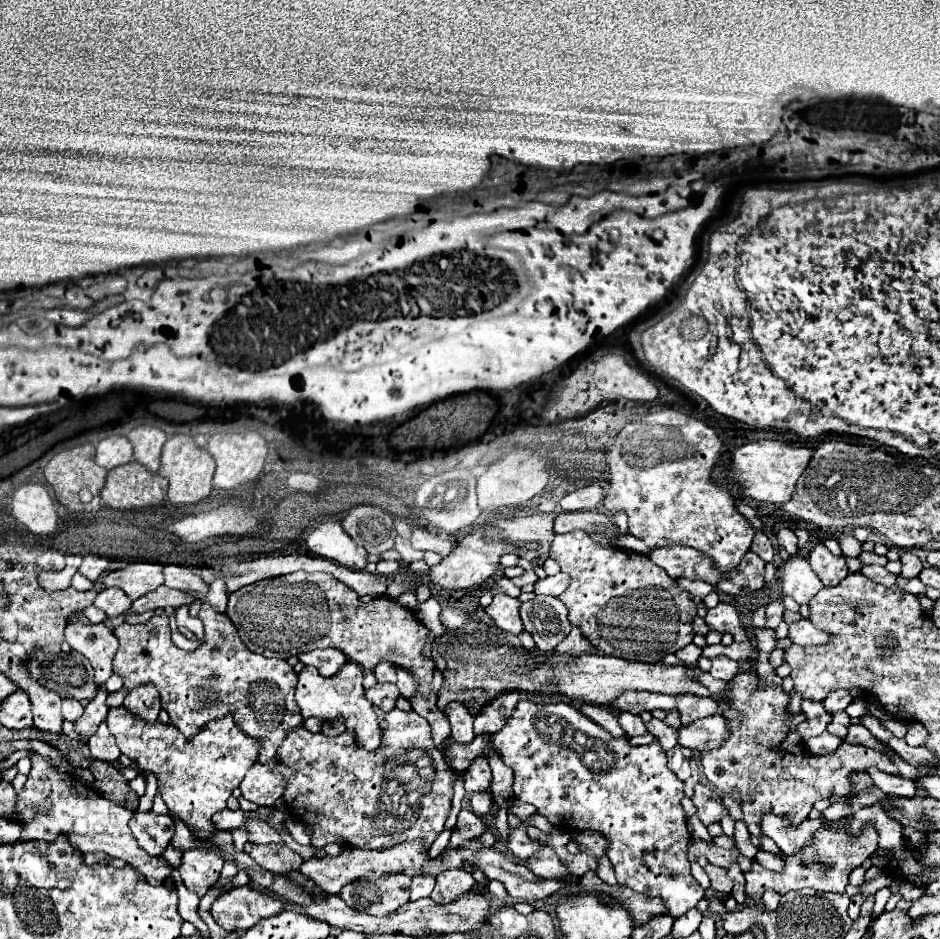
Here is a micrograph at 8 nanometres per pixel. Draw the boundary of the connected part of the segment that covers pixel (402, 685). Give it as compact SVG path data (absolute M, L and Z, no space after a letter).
M397 668L397 678L399 678L397 680L397 688L399 688L401 696L403 698L411 698L415 688L417 688L417 682L407 674L407 670L401 670L401 668Z

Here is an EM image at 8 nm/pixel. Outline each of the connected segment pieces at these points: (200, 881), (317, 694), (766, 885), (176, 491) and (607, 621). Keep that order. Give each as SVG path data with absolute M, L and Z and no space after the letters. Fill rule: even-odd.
M191 848L183 854L179 874L183 878L183 884L201 898L219 880L221 868L223 862L215 852L207 852L203 848Z
M347 661L335 676L321 676L313 666L305 666L299 672L299 682L295 690L295 702L301 708L303 720L315 716L319 720L333 720L339 714L345 718L347 728L353 728L357 732L357 744L365 750L377 750L381 744L381 728L377 722L377 716L373 712L373 704L365 698L363 688L363 670L355 662ZM377 724L377 728L375 728Z
M849 816L841 818L839 824L829 822L829 826L823 826L821 830L817 830L817 834L813 836L813 842L805 850L791 856L781 854L781 858L785 860L785 868L781 872L767 870L753 860L751 870L743 872L747 898L753 904L759 904L765 890L775 890L781 896L787 894L789 890L801 890L801 888L813 888L819 892L839 892L839 894L845 892L851 870L861 866L877 850L877 830L873 830L873 826L865 826L865 830L861 830L861 834L853 838L853 834L849 834L847 818Z
M175 434L163 446L159 474L169 480L167 498L173 504L179 504L179 506L197 504L211 494L211 480L213 480L213 474L215 474L215 462L213 462L213 456L207 450L199 448L191 436Z
M581 530L557 534L551 544L549 556L561 566L563 572L571 576L569 588L559 596L569 610L569 622L581 630L581 634L589 640L591 646L595 646L595 650L603 654L613 652L613 656L623 660L655 664L661 662L665 654L675 654L677 650L693 642L695 632L691 628L691 620L697 616L697 604L689 600L689 592L681 590L677 582L669 578L665 570L653 566L647 556L621 548L601 548Z

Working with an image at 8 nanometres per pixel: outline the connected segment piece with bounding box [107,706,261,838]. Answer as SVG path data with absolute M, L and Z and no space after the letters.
M123 706L109 710L107 726L117 740L121 754L131 758L141 772L153 772L157 776L167 808L201 838L215 832L211 816L225 808L233 788L241 784L245 772L257 762L261 746L257 738L249 738L241 732L231 714L217 722L209 722L197 736L193 736L193 740L185 740L175 726L137 720Z

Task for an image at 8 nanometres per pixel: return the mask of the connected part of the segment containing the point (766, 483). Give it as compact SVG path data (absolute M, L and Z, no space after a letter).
M759 440L745 446L739 446L731 454L731 464L725 480L733 486L741 486L743 492L759 502L771 502L771 504L783 504L789 502L795 490L797 478L807 468L809 460L813 456L813 450L809 448L797 448L779 440Z

